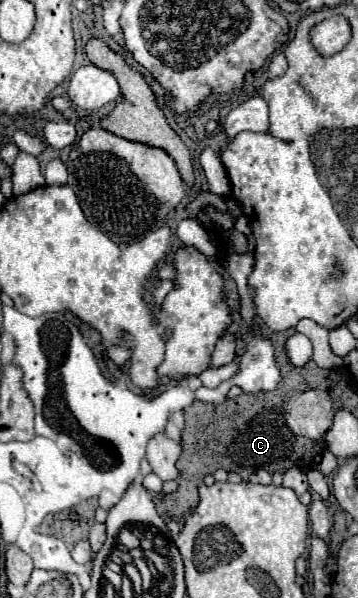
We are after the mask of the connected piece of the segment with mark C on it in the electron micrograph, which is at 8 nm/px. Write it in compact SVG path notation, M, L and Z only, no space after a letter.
M309 363L307 367L283 367L285 381L279 385L279 389L271 393L255 393L255 395L239 395L235 399L225 399L219 405L195 401L185 409L185 429L183 429L183 453L177 461L179 465L179 489L177 493L163 495L161 499L155 499L157 511L165 519L177 519L191 509L197 507L199 495L197 489L203 483L205 475L215 473L217 469L235 471L245 481L249 475L257 469L265 469L267 473L285 473L291 467L297 467L301 471L313 469L315 455L323 453L323 441L313 441L307 437L299 437L291 433L291 429L285 423L285 403L291 399L295 391L313 387L327 389L325 385L327 371L319 369L315 363Z

